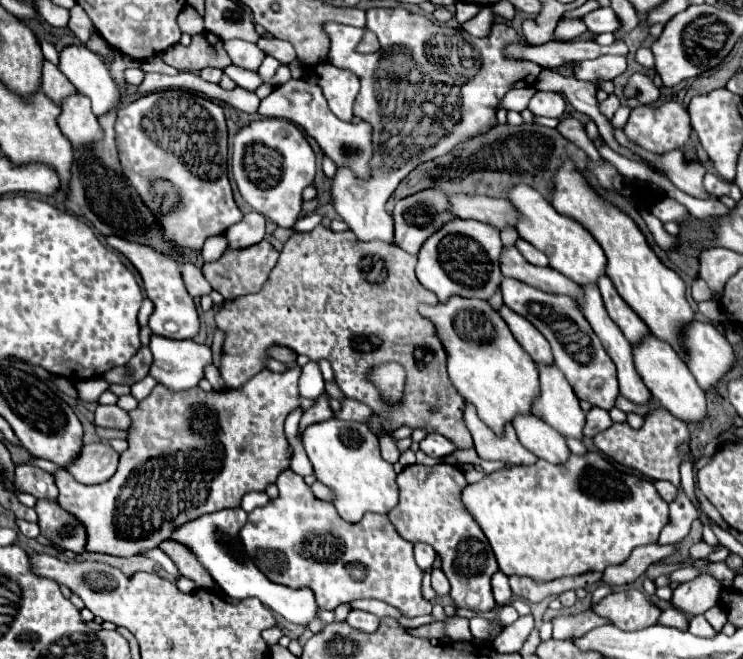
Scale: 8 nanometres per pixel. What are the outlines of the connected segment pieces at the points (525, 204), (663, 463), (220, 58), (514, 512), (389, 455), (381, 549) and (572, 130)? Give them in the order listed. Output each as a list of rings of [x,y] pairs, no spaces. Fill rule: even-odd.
[[[515,186],[509,192],[509,200],[521,212],[517,224],[519,238],[527,240],[537,250],[545,252],[545,256],[549,258],[549,266],[553,266],[573,282],[581,286],[597,284],[597,280],[607,272],[607,258],[599,242],[585,228],[581,228],[581,224],[561,216],[545,198],[541,198],[541,194],[537,194],[537,190],[529,186]]]
[[[655,408],[649,414],[643,416],[645,422],[639,430],[633,430],[627,422],[623,424],[613,424],[611,428],[603,430],[601,434],[597,434],[593,438],[595,446],[607,456],[613,458],[615,462],[629,466],[637,472],[641,472],[647,478],[653,480],[669,480],[673,482],[679,490],[679,466],[683,460],[687,460],[687,454],[683,454],[679,450],[681,444],[691,442],[691,434],[689,428],[685,426],[685,422],[673,418],[673,414],[669,414],[665,408]]]
[[[207,30],[195,34],[189,46],[181,46],[181,44],[171,46],[161,54],[161,58],[167,64],[175,66],[177,70],[189,70],[189,72],[197,72],[207,66],[215,66],[223,70],[231,64],[231,58],[223,48],[223,40]]]
[[[587,452],[585,456],[571,454],[561,466],[545,460],[531,466],[505,466],[503,470],[487,474],[477,484],[465,486],[459,498],[487,536],[499,570],[507,576],[519,574],[539,582],[585,572],[603,572],[607,566],[623,564],[633,548],[655,544],[669,520],[669,504],[657,494],[651,480],[617,470],[599,452]]]
[[[377,436],[379,438],[379,444],[381,444],[381,456],[387,460],[387,462],[391,462],[391,464],[395,464],[397,460],[399,460],[399,450],[397,450],[397,446],[395,446],[395,440],[391,438],[391,436]]]
[[[289,468],[281,472],[276,485],[279,489],[277,498],[249,512],[245,526],[239,530],[245,552],[269,580],[291,588],[309,586],[323,610],[335,610],[339,604],[357,598],[377,598],[399,608],[409,618],[431,614],[431,602],[425,600],[421,592],[423,570],[415,564],[413,544],[397,534],[385,514],[365,514],[361,522],[347,522],[339,516],[333,502],[315,498],[305,480]]]
[[[567,116],[563,120],[559,121],[557,130],[561,130],[561,134],[563,134],[565,138],[571,138],[571,142],[573,142],[573,144],[577,144],[579,148],[583,148],[583,150],[587,152],[587,156],[589,156],[593,162],[599,162],[599,160],[601,160],[599,152],[595,150],[593,142],[587,138],[585,127],[580,121]]]

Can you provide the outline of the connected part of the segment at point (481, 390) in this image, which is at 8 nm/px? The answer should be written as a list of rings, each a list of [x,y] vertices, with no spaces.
[[[453,296],[445,304],[421,306],[419,312],[437,326],[447,352],[447,372],[453,386],[465,402],[477,408],[479,418],[497,436],[503,434],[505,424],[513,422],[515,416],[531,414],[533,402],[537,402],[541,394],[537,364],[521,350],[521,344],[513,338],[507,322],[489,306],[489,302]]]

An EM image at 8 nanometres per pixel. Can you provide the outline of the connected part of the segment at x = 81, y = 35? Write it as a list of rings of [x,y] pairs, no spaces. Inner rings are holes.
[[[75,4],[69,12],[71,12],[71,16],[69,16],[69,28],[71,28],[71,32],[73,32],[81,42],[87,42],[87,38],[89,38],[89,34],[91,34],[91,28],[93,28],[89,16],[85,14],[85,10],[83,10],[79,4]]]

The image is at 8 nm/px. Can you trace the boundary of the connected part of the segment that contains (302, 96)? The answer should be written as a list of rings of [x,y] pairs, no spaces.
[[[289,80],[281,86],[277,86],[267,98],[261,100],[259,114],[265,118],[285,118],[297,126],[301,126],[309,136],[313,136],[327,158],[335,162],[339,168],[353,170],[359,178],[369,178],[371,168],[369,160],[373,158],[373,128],[367,122],[343,122],[339,120],[327,106],[327,100],[323,96],[323,90],[319,86],[313,86],[305,80]]]

